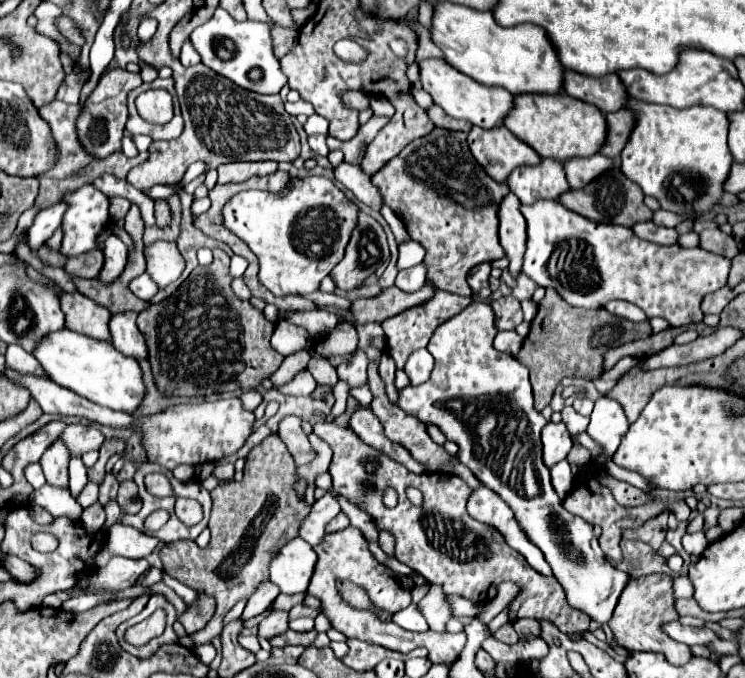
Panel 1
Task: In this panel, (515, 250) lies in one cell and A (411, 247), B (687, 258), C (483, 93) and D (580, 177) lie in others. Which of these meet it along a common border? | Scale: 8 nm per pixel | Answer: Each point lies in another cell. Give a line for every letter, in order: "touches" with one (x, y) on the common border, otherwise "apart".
A: apart
B: touches (526, 237)
C: apart
D: apart

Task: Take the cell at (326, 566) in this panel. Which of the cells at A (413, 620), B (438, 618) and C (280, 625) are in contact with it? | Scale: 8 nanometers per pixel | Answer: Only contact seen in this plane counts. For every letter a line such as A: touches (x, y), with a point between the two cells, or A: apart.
A: touches (407, 629)
B: touches (436, 631)
C: apart

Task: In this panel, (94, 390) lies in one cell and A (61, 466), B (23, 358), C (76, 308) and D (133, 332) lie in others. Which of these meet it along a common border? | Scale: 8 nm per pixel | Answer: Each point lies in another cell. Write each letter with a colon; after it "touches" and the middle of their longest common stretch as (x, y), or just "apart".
A: apart
B: touches (41, 365)
C: touches (87, 335)
D: touches (123, 354)

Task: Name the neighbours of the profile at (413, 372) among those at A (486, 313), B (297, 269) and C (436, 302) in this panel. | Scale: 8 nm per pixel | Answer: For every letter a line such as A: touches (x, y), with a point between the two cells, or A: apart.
A: touches (431, 371)
B: apart
C: touches (410, 354)

